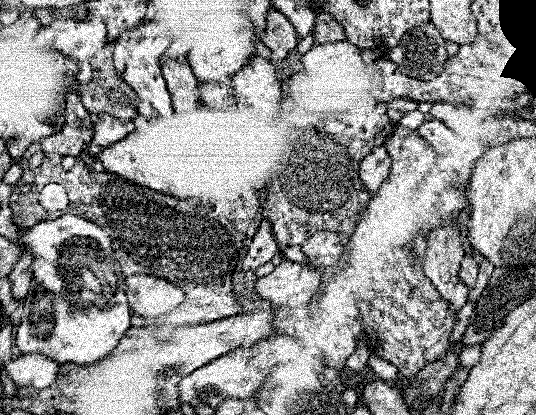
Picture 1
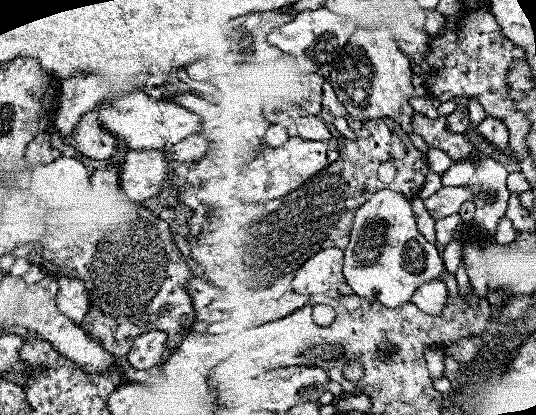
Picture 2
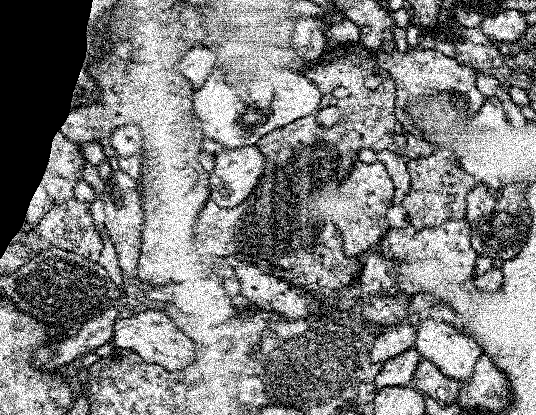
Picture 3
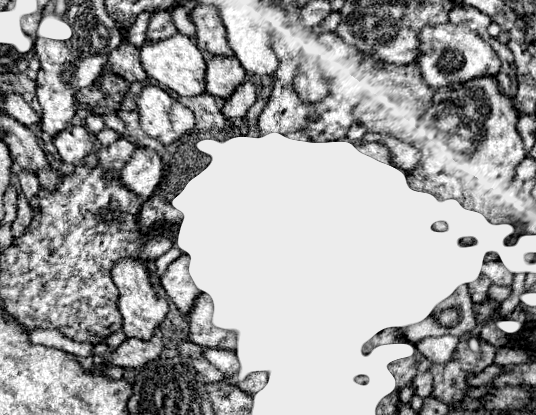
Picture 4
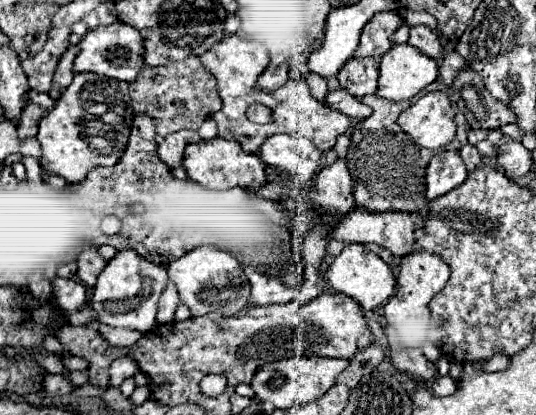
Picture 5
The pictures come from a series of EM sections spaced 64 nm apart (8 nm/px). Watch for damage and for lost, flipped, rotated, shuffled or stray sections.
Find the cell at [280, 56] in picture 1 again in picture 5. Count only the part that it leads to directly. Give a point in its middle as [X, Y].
[376, 39]

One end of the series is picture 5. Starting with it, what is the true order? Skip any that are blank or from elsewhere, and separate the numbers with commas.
5, 4, 3, 2, 1

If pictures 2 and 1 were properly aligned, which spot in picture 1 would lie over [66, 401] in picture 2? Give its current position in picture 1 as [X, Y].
[396, 275]

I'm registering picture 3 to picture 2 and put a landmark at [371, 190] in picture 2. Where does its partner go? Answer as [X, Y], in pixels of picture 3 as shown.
[328, 109]

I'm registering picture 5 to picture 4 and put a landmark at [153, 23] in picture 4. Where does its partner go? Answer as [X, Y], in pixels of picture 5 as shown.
[426, 32]

